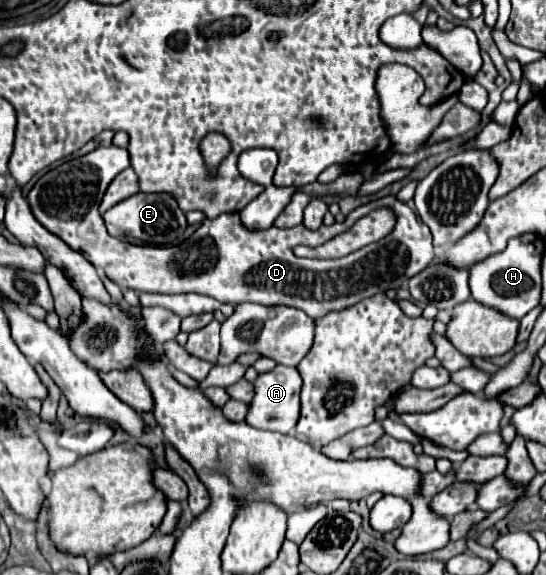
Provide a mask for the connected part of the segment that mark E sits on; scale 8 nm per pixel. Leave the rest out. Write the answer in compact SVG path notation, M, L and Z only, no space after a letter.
M136 193L108 209L104 223L112 237L136 237L152 245L172 245L186 229L186 217L170 193Z

